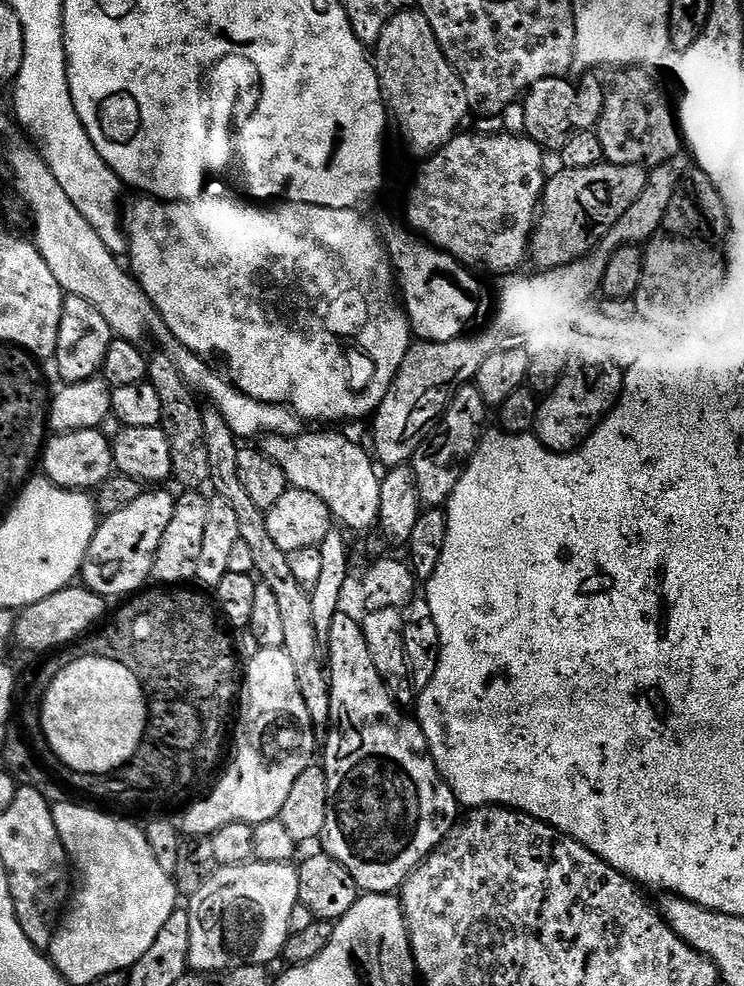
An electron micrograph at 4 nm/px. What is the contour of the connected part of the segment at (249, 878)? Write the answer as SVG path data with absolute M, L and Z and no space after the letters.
M247 862L215 871L186 904L191 932L187 967L231 970L252 961L268 966L290 940L291 912L299 898L297 869L288 862Z

